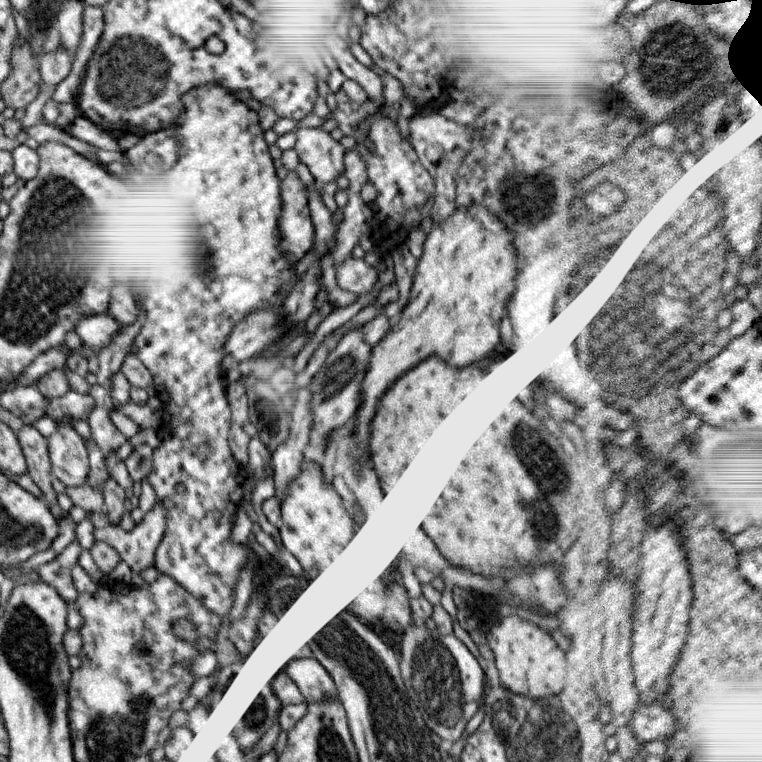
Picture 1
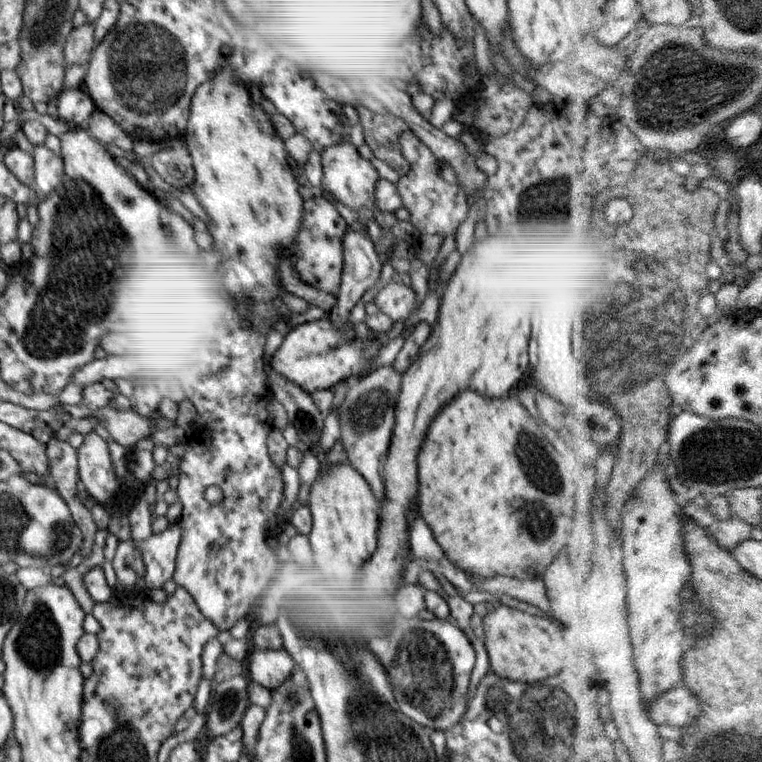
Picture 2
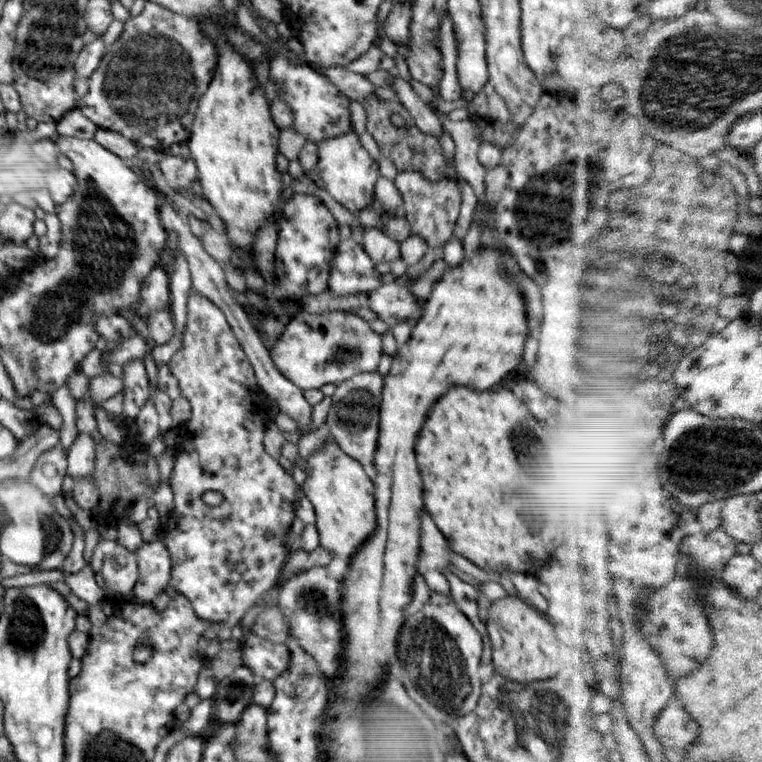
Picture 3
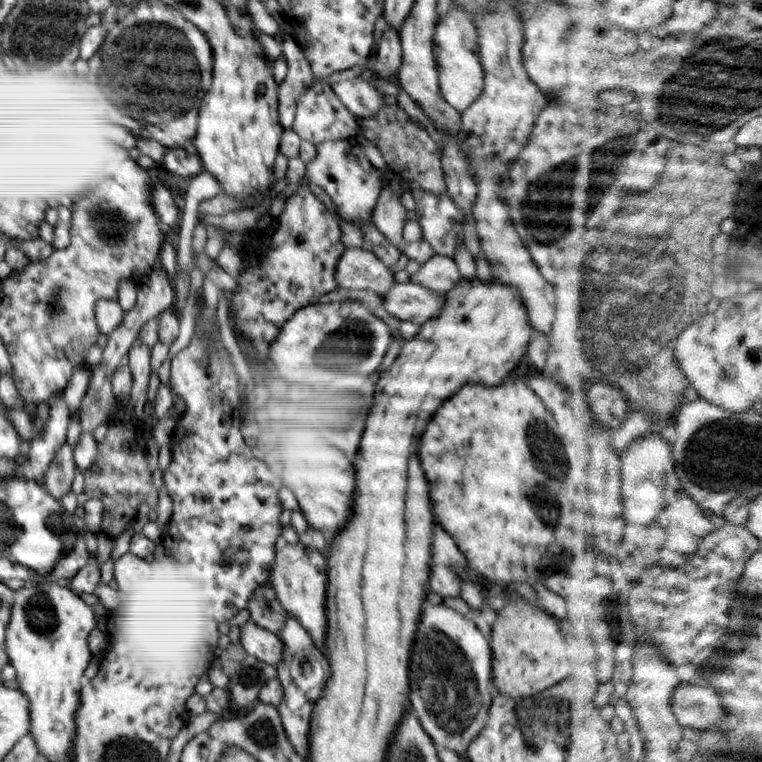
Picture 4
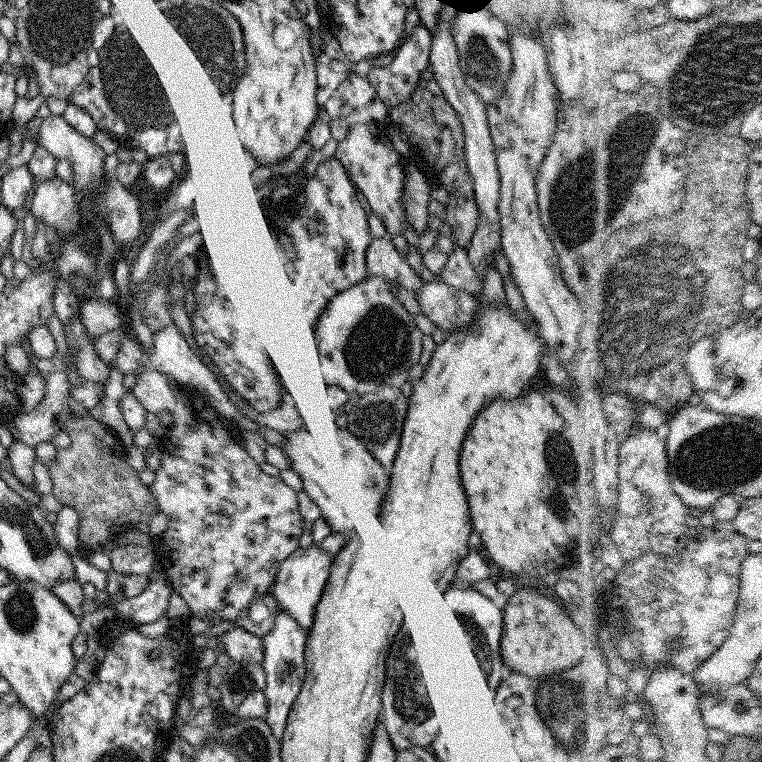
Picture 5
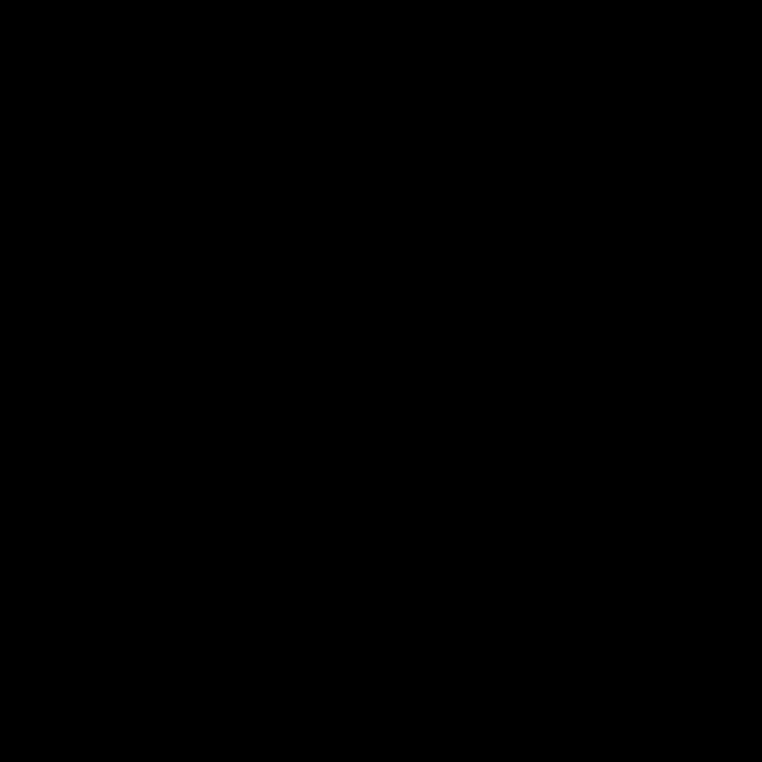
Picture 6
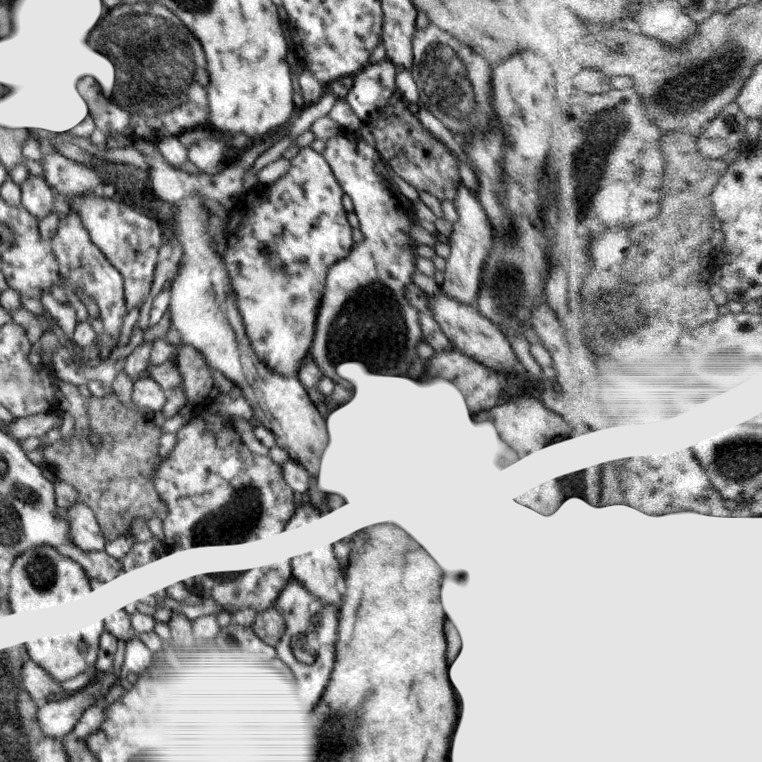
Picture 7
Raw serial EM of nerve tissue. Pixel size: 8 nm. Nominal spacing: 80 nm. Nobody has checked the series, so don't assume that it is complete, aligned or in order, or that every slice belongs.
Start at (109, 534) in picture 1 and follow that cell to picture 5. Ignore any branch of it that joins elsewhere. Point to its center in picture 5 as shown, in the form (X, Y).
(147, 609)

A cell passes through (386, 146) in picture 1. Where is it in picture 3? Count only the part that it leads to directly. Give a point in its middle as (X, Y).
(434, 210)

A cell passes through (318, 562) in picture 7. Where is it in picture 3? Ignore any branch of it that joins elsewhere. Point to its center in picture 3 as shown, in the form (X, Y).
(310, 601)

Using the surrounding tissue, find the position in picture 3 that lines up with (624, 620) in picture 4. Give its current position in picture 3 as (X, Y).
(615, 632)

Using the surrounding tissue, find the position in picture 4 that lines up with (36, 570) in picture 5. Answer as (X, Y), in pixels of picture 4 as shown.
(59, 565)

